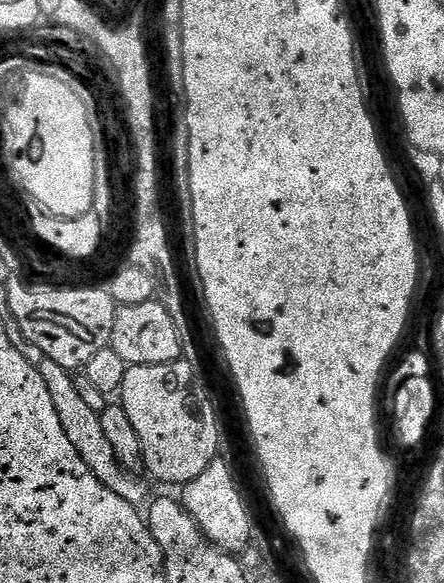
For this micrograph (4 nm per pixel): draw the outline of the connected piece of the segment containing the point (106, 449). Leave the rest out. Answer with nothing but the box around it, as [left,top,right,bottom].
[38,358,148,508]

